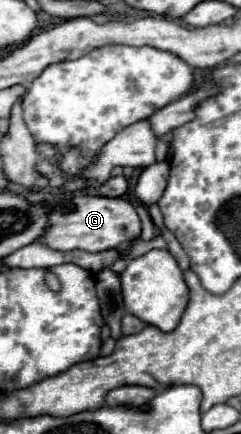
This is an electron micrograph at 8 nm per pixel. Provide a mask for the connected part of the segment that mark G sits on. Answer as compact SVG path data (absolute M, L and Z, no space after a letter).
M26 193L30 201L48 201L48 203L58 203L64 199L70 199L74 203L74 209L64 209L64 207L54 207L50 213L50 231L42 239L48 247L58 249L58 251L106 251L112 247L120 247L124 243L132 243L134 239L140 239L142 223L140 217L134 209L134 205L126 197L90 197L90 195L60 195L54 197L50 193Z

